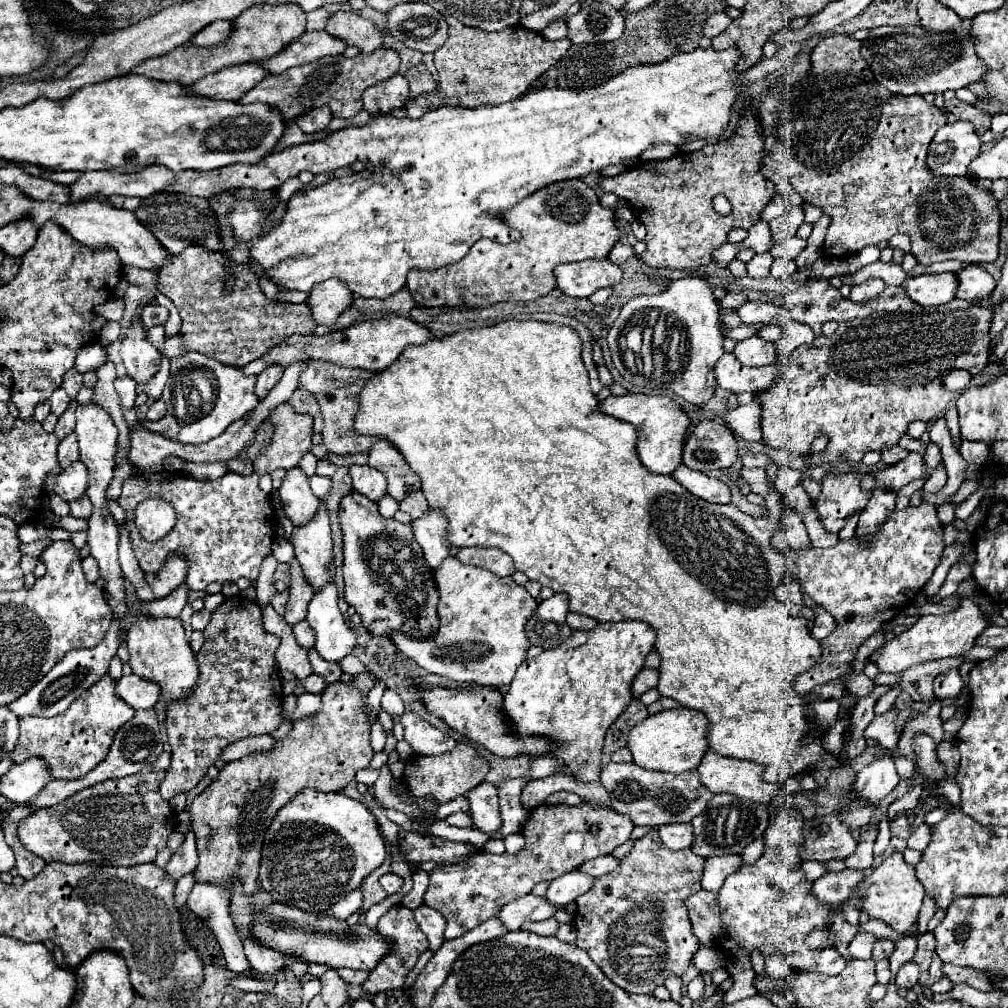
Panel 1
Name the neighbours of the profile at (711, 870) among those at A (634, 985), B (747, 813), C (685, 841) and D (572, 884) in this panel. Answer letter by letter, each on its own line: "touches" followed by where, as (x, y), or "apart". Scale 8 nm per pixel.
A: touches (702, 872)
B: touches (723, 854)
C: apart
D: apart

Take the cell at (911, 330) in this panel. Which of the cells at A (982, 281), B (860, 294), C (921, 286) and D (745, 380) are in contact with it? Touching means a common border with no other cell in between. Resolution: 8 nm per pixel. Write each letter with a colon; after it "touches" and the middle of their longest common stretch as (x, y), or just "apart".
A: touches (966, 300)
B: touches (869, 299)
C: touches (921, 304)
D: touches (776, 380)

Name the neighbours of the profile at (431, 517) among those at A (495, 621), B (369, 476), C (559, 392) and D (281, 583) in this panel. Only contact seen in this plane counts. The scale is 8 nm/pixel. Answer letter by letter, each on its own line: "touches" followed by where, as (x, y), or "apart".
A: touches (441, 562)
B: apart
C: touches (446, 522)
D: apart

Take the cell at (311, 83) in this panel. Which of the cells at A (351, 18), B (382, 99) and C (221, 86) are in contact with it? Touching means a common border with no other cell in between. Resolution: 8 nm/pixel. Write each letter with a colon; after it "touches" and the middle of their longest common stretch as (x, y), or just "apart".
A: touches (372, 51)
B: touches (374, 84)
C: touches (251, 88)

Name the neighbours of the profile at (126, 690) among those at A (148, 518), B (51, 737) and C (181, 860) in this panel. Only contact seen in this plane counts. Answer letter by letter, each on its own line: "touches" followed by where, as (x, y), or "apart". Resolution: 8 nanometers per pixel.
A: apart
B: touches (120, 697)
C: apart

